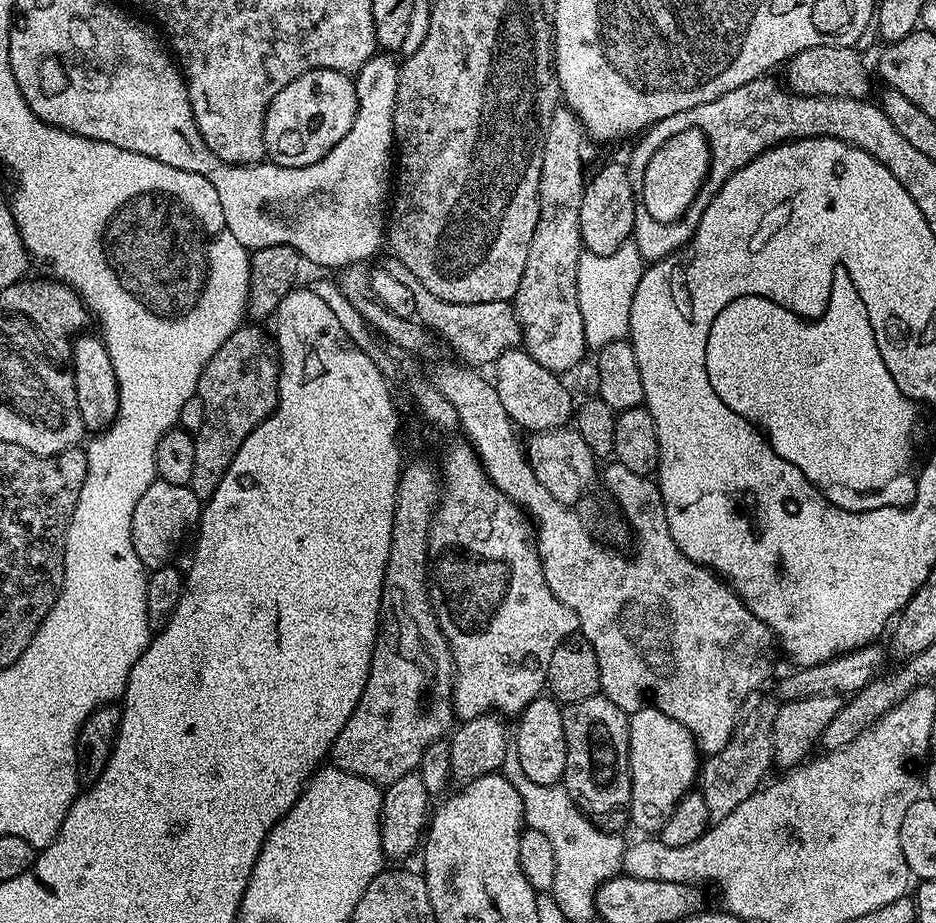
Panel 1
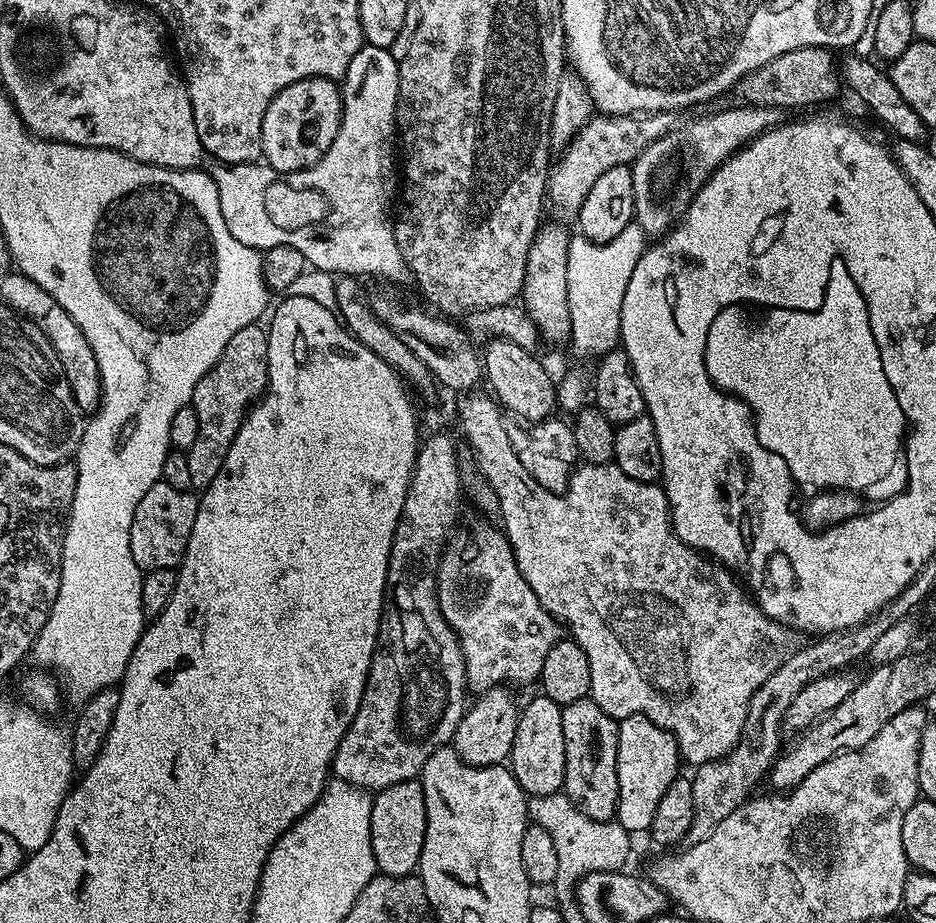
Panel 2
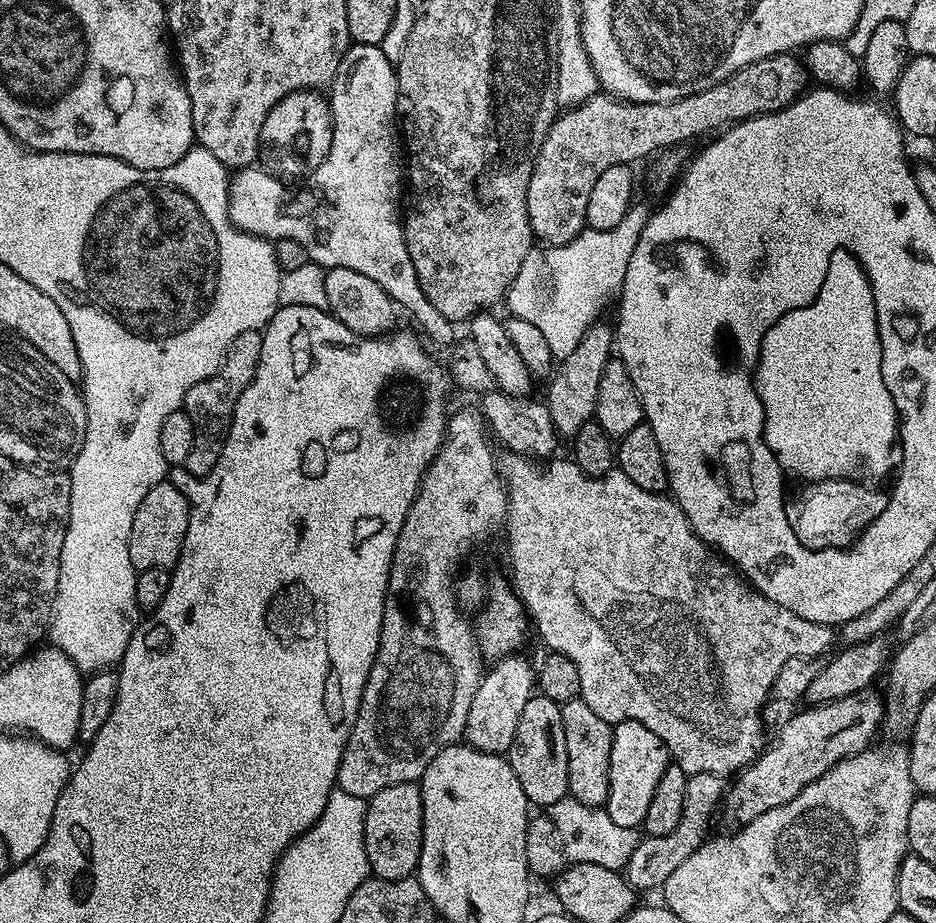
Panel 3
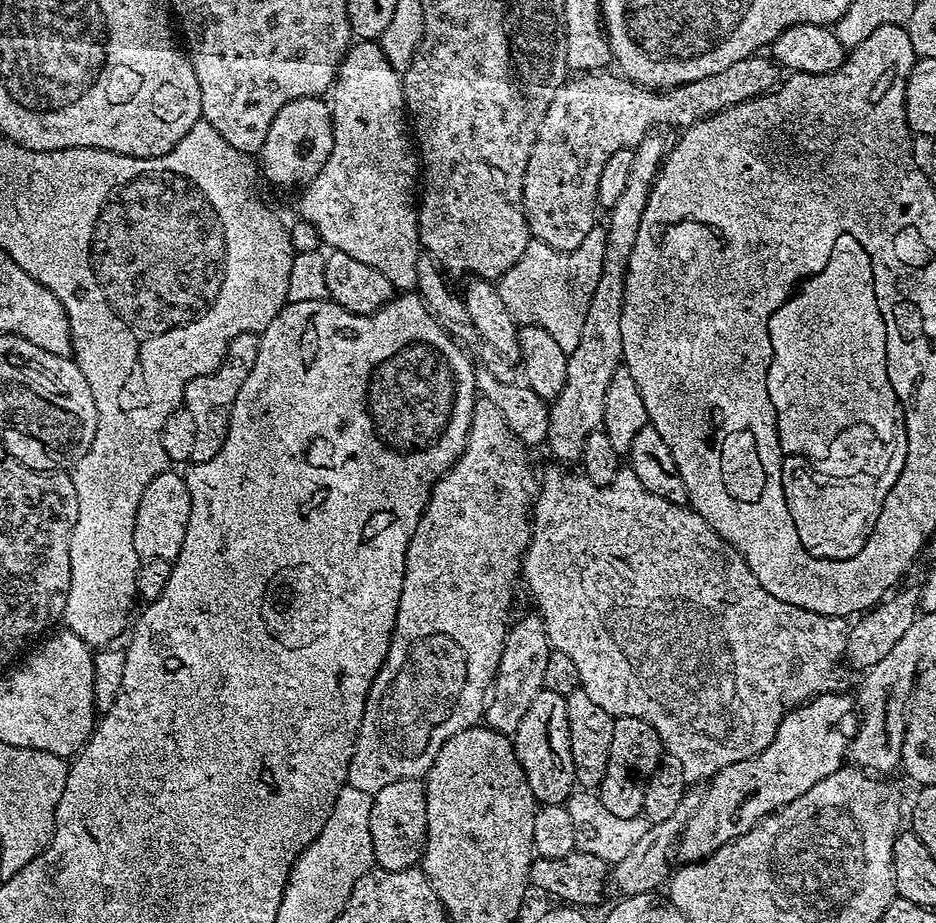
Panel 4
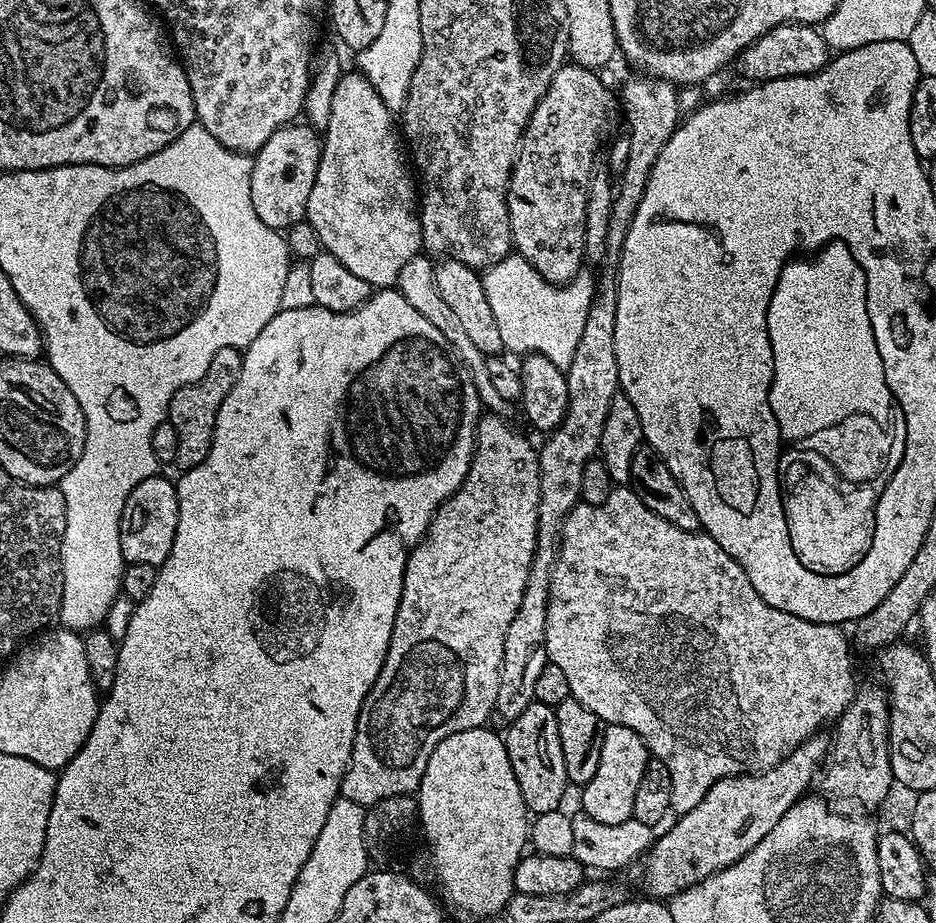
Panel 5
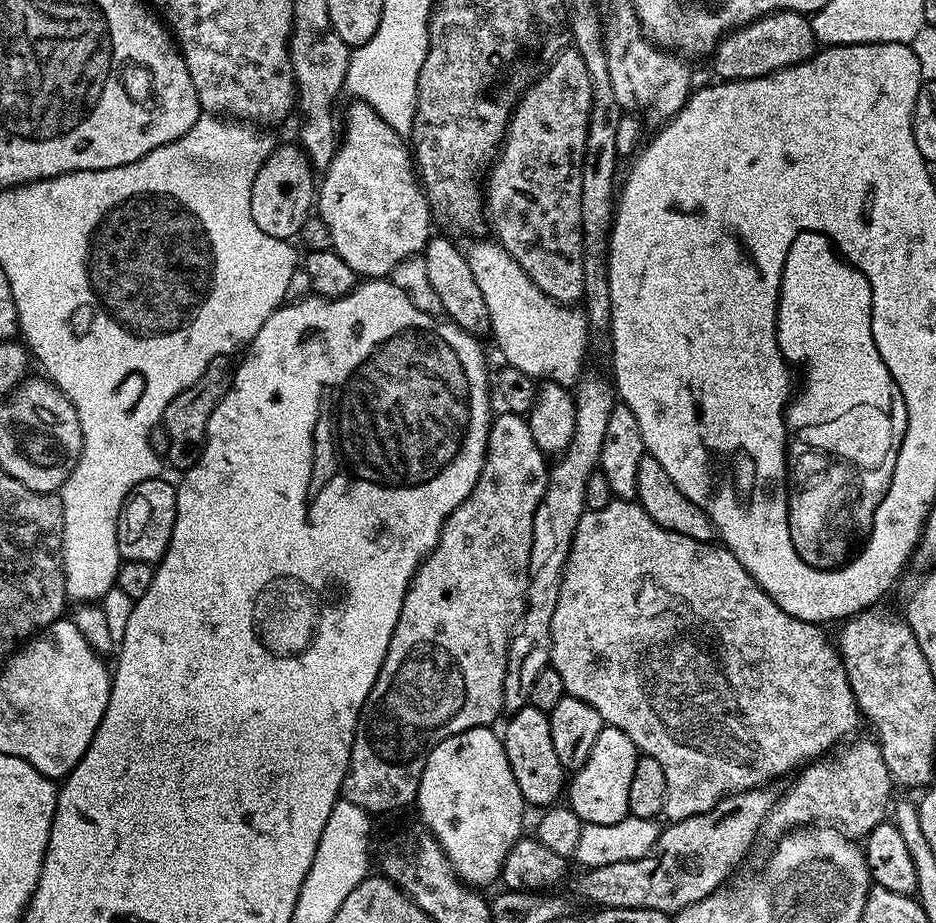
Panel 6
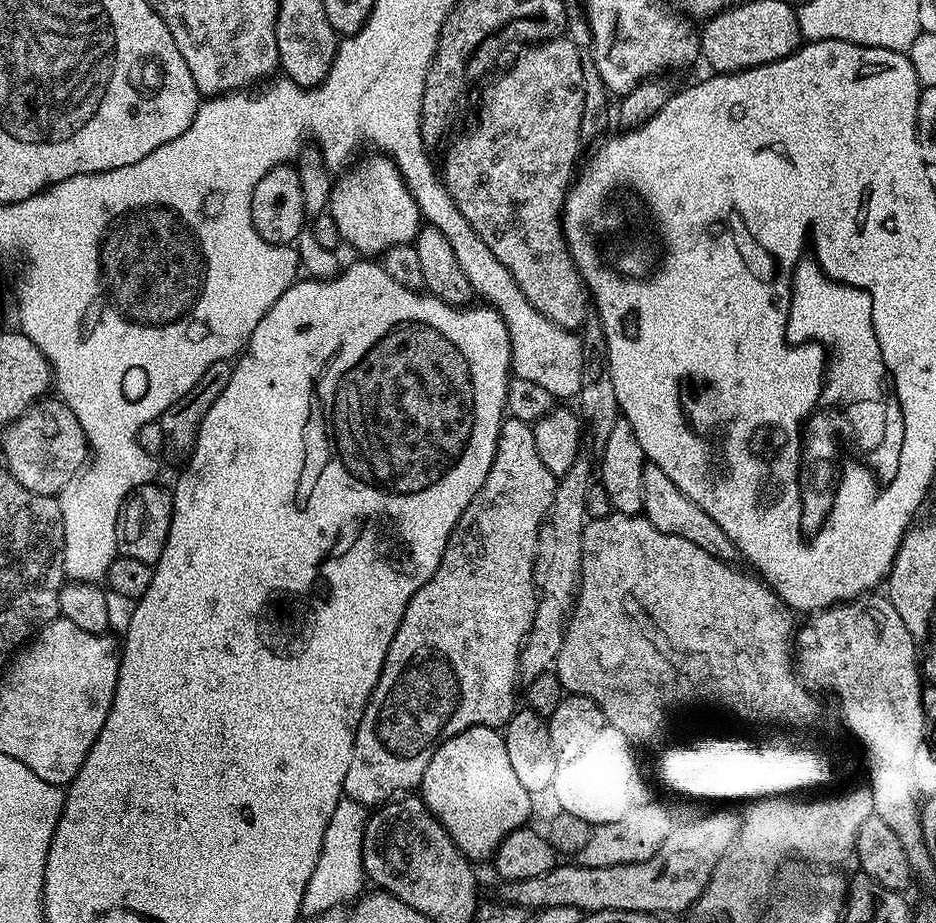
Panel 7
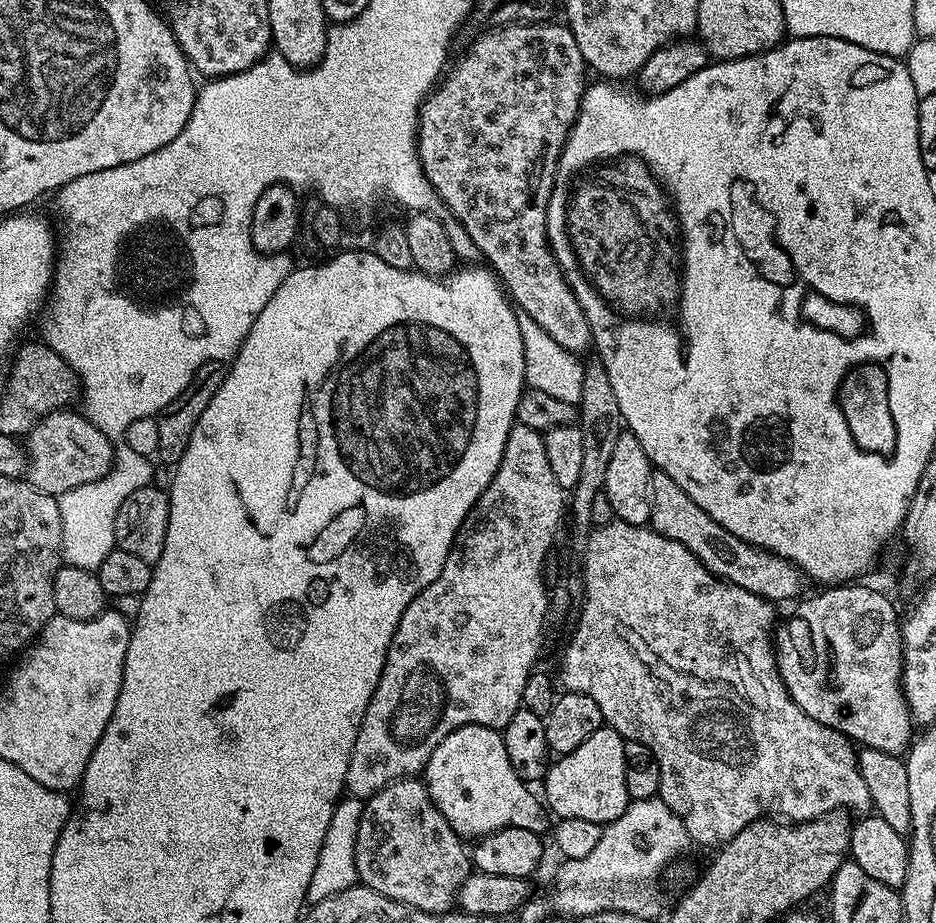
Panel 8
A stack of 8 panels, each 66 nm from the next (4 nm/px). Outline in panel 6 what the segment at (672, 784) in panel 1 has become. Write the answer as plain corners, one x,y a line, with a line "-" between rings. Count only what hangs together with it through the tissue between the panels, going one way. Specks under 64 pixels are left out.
605,727
590,750
590,758
571,777
566,788
567,803
585,824
613,824
627,818
630,798
630,778
634,778
634,766
638,749
622,730

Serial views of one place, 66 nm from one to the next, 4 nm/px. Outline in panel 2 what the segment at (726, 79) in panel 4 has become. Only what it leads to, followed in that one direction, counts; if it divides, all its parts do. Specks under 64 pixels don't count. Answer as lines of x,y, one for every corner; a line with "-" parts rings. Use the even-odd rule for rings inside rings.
799,48
786,54
778,54
766,66
746,74
736,83
734,95
737,101
761,108
804,108
807,104
824,104
842,91
842,81
837,61
826,48
-
645,112
630,116
593,115
592,119
582,126
578,135
563,149
564,157
561,158
560,165
557,168
555,165
549,171
546,185
546,204
550,212
552,208
553,214
556,215
553,217
560,222
575,221
579,217
582,202
586,202
586,194
590,194
590,186
594,186
594,182
598,182
598,178
602,178
602,174
606,174
606,170
614,170
614,166
619,164
631,165
632,161
637,160
642,154
642,150
646,150
646,146
650,146
652,142
658,142
677,124
678,116
674,112

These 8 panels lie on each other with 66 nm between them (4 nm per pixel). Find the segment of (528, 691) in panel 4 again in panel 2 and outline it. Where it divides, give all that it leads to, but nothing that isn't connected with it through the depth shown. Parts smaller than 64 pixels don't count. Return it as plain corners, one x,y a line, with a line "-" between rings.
507,687
492,688
481,692
476,701
469,703
464,709
464,717
454,730
450,747
456,751
458,758
470,766
495,769
503,765
511,757
514,746
514,730
518,726
518,703
511,696

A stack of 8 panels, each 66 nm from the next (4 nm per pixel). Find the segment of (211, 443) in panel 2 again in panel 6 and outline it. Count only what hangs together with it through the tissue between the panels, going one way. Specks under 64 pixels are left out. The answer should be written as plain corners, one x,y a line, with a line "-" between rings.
214,357
208,363
208,369
204,371
202,378
198,378
198,382
194,382
194,386
182,390
182,394
175,396
170,402
170,406
166,406
162,427
170,438
167,463
172,463
174,467
180,468
179,470
187,470
196,465
200,451
204,448
210,414
214,414
214,406
218,406
218,402
226,394
226,390
232,387
233,371
234,364
229,357

